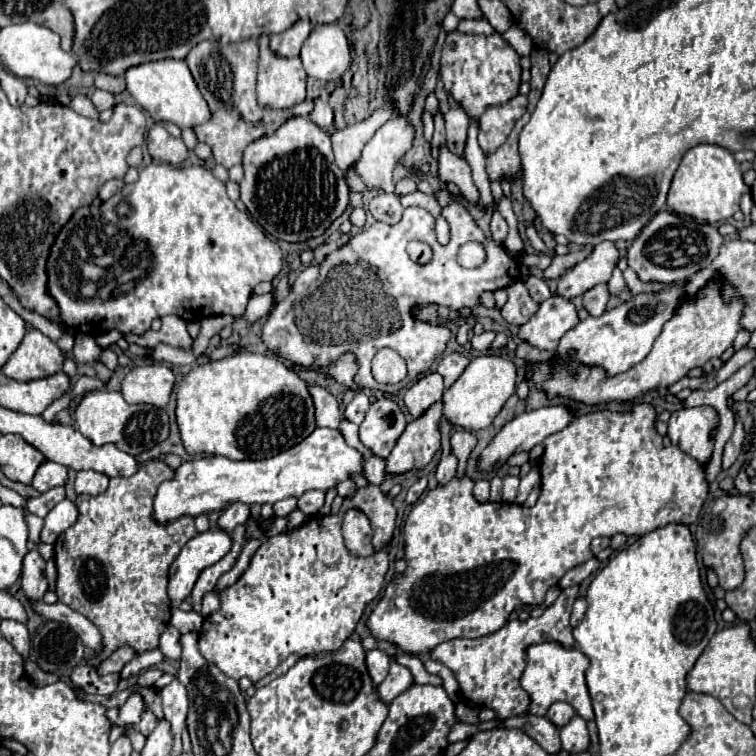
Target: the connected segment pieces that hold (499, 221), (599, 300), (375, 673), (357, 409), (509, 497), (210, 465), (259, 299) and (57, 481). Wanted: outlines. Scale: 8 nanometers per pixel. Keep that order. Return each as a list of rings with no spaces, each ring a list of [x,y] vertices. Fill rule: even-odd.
[[[494,210],[494,214],[492,214],[491,232],[493,240],[496,240],[498,244],[504,244],[506,236],[508,236],[508,226],[506,226],[506,222],[498,210]]]
[[[606,284],[594,286],[592,290],[588,290],[588,292],[584,294],[584,308],[586,308],[592,316],[600,316],[600,314],[606,310],[608,298],[610,298],[610,292],[608,292],[608,286],[606,286]]]
[[[374,648],[366,652],[366,664],[368,664],[368,672],[374,680],[374,684],[380,684],[386,676],[388,676],[388,668],[390,668],[390,658],[386,652]]]
[[[358,392],[358,394],[354,396],[354,400],[346,406],[344,416],[346,416],[346,420],[350,420],[350,422],[354,422],[354,424],[362,424],[368,408],[370,408],[368,396],[366,396],[364,392]]]
[[[504,476],[504,488],[502,488],[502,498],[506,502],[514,502],[516,494],[518,494],[518,484],[520,478],[518,476]]]
[[[316,428],[300,444],[266,460],[236,462],[224,456],[212,456],[184,462],[176,470],[174,480],[160,484],[154,498],[154,518],[158,522],[172,522],[184,514],[210,514],[214,510],[224,510],[236,500],[246,504],[274,504],[288,496],[300,498],[306,490],[312,488],[326,492],[356,474],[364,476],[362,454],[346,444],[340,430]]]
[[[272,292],[254,294],[254,296],[248,300],[248,306],[246,306],[246,312],[242,314],[242,318],[244,318],[248,324],[256,324],[258,320],[262,320],[264,316],[270,314],[272,306],[274,306],[274,294],[272,294]]]
[[[46,460],[46,462],[38,468],[38,472],[36,472],[34,480],[32,480],[32,486],[34,486],[36,490],[40,490],[40,492],[46,492],[46,490],[50,490],[50,488],[64,486],[66,482],[68,482],[68,468],[56,464],[56,462]]]

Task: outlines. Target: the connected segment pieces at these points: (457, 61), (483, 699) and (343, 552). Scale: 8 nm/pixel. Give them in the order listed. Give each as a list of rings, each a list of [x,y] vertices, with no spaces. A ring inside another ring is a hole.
[[[450,32],[440,58],[440,78],[446,90],[454,96],[454,100],[466,110],[466,114],[474,120],[492,104],[504,104],[512,96],[518,94],[520,84],[520,56],[512,50],[512,46],[502,40],[500,34],[492,36],[470,36],[460,32]]]
[[[578,586],[564,588],[556,602],[544,610],[540,618],[528,618],[528,620],[510,620],[506,622],[498,632],[480,636],[480,638],[454,638],[448,642],[442,642],[434,648],[432,658],[448,666],[458,684],[460,692],[466,700],[474,702],[480,708],[492,708],[498,718],[512,718],[512,716],[524,716],[528,714],[530,698],[528,692],[520,686],[520,674],[526,666],[526,650],[532,644],[556,640],[564,646],[574,646],[572,638],[572,626],[570,626],[570,612],[572,604],[578,596]]]
[[[368,484],[366,488],[358,488],[352,498],[344,498],[344,504],[336,516],[312,516],[302,528],[290,534],[278,534],[268,538],[256,550],[248,570],[238,578],[238,582],[222,590],[220,610],[204,618],[204,626],[198,638],[200,654],[208,662],[214,662],[230,678],[240,680],[242,676],[248,676],[252,682],[258,682],[266,674],[274,672],[274,668],[284,658],[288,658],[288,654],[298,652],[300,656],[310,656],[338,650],[344,640],[352,636],[366,606],[380,594],[384,586],[384,576],[388,572],[388,554],[384,552],[384,546],[392,538],[394,520],[396,508],[392,506],[392,500],[386,498],[378,486]],[[352,508],[364,512],[374,530],[372,540],[376,554],[368,558],[350,554],[342,540],[342,520],[344,514]]]

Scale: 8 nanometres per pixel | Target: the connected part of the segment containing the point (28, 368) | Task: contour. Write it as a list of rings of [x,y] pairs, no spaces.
[[[30,328],[26,332],[22,344],[2,366],[2,372],[8,378],[26,382],[30,378],[38,380],[38,378],[46,378],[46,376],[60,372],[62,362],[64,362],[64,354],[56,346],[56,342],[52,342],[40,330]]]

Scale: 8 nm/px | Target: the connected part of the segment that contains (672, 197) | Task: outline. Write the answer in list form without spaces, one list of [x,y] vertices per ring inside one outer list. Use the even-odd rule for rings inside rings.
[[[698,144],[684,154],[674,174],[668,192],[668,208],[676,214],[686,214],[708,224],[720,224],[740,210],[740,196],[746,190],[748,186],[742,180],[740,164],[736,164],[730,150],[718,144]]]

